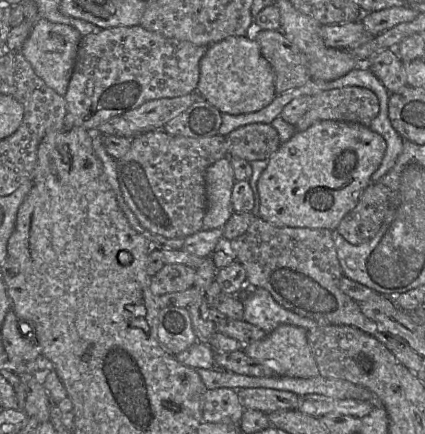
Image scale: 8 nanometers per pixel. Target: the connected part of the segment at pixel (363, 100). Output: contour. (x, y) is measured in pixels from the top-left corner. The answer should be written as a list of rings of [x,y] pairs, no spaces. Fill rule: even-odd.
[[[343,86],[322,90],[311,96],[311,105],[294,125],[295,132],[306,130],[321,120],[369,123],[379,112],[377,96],[368,88]]]

